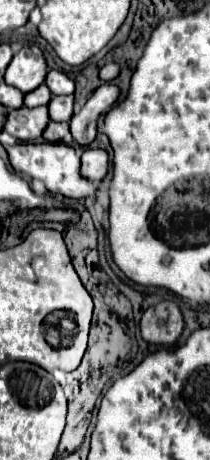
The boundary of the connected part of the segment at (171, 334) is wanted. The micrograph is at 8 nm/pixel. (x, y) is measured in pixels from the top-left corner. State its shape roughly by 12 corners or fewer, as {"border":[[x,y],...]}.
{"border":[[170,300],[148,308],[140,320],[142,338],[174,346],[182,314]]}

